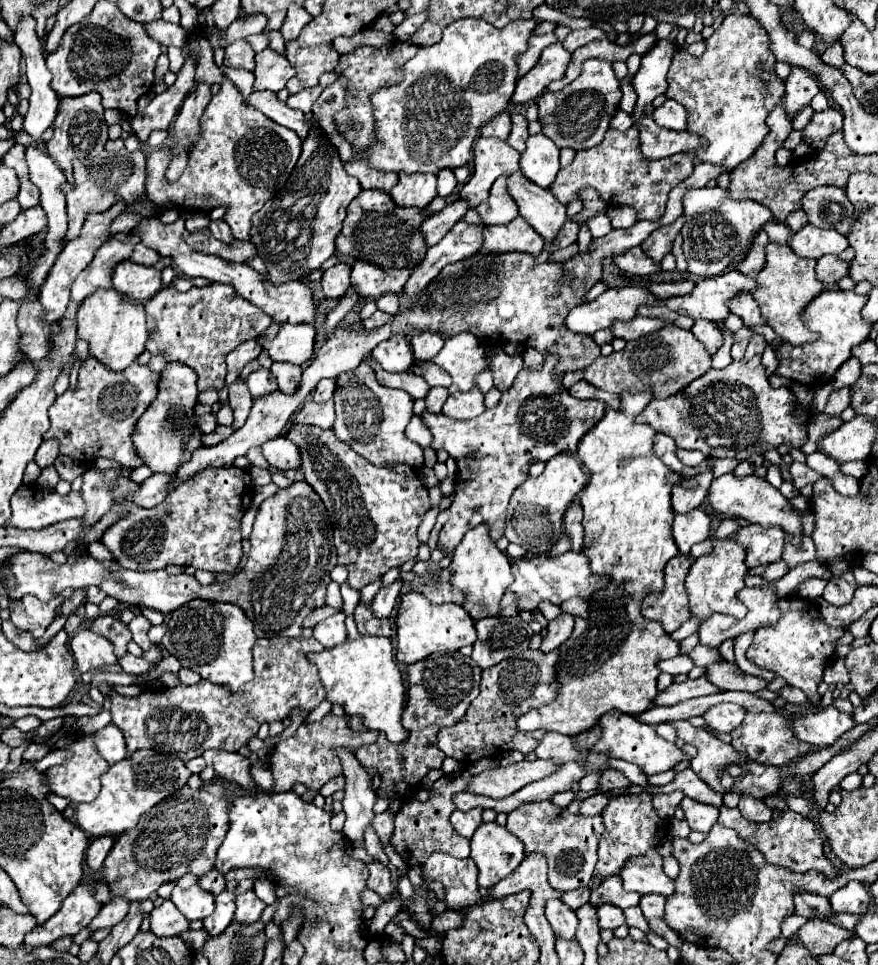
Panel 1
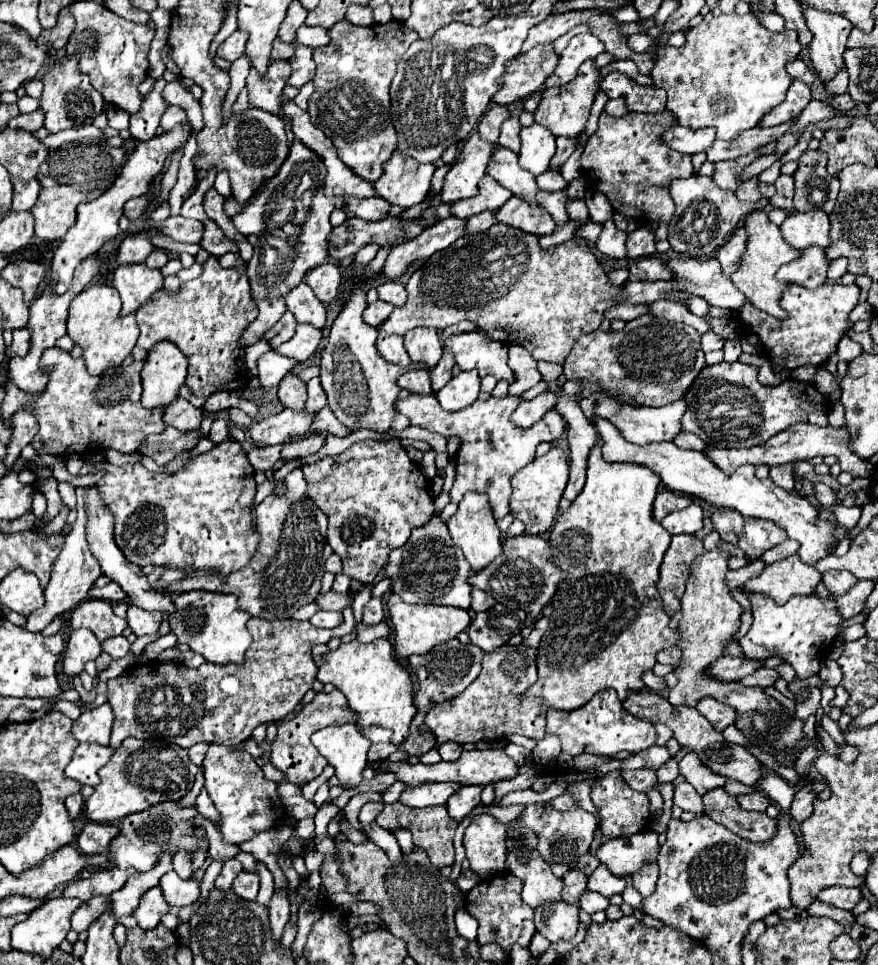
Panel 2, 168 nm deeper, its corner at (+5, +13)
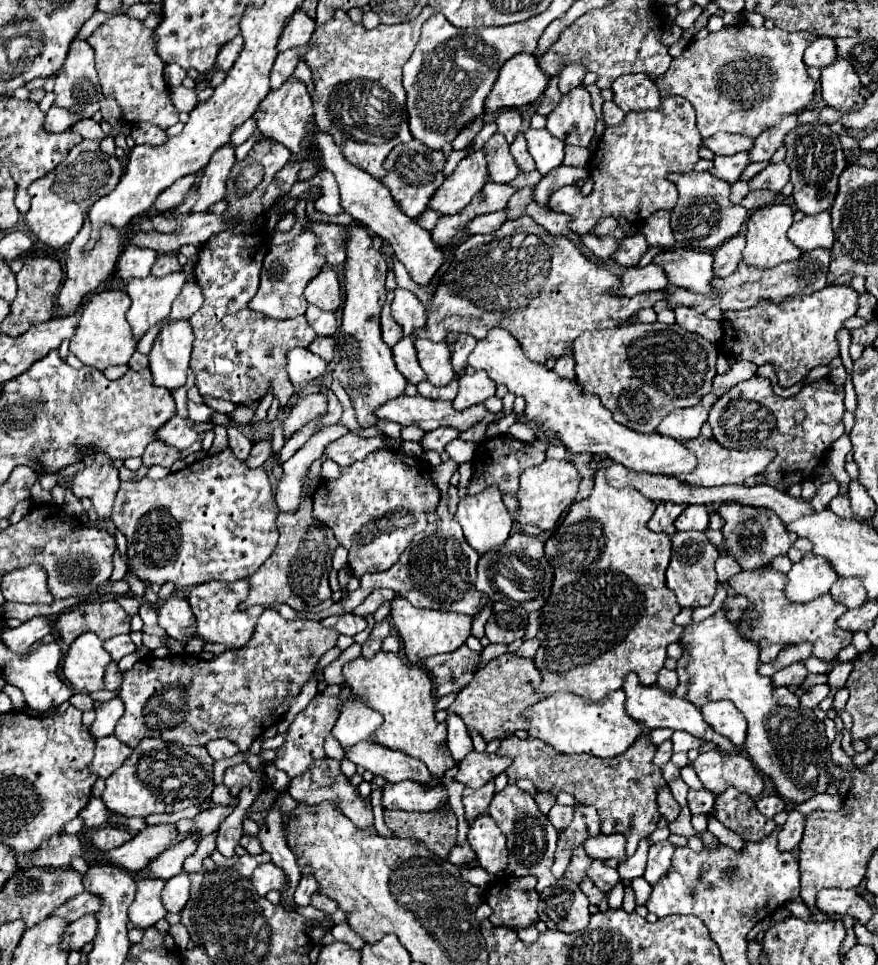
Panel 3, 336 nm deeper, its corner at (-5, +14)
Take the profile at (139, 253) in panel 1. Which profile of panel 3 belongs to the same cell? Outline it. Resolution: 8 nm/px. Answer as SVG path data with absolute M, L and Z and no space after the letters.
M126 245L118 259L118 273L122 279L128 277L146 277L156 259L154 249L144 249L138 245Z

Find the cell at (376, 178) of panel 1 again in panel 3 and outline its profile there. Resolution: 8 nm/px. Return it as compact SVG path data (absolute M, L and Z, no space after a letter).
M424 7L412 21L366 29L360 23L352 23L346 13L336 13L332 23L316 27L312 35L316 47L302 57L302 61L314 69L316 91L312 103L318 129L334 137L346 161L376 179L386 175L384 159L392 147L412 139L406 93L402 87L402 67L418 45L420 29L430 15L432 9Z

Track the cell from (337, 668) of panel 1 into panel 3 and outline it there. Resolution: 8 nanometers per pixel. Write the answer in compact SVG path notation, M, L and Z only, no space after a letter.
M378 651L372 659L358 657L346 663L342 667L342 675L344 685L348 685L354 695L366 699L368 707L384 717L382 727L376 731L376 743L424 761L434 777L442 777L444 771L454 765L450 753L442 751L442 743L446 741L446 723L436 723L434 719L432 681L424 669L404 663L396 653Z

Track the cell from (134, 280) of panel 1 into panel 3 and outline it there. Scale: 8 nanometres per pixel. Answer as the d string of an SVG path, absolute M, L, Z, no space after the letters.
M170 273L164 277L148 275L144 279L132 277L126 281L126 293L132 299L132 307L126 313L136 337L142 337L152 325L160 323L172 307L186 281L184 273Z

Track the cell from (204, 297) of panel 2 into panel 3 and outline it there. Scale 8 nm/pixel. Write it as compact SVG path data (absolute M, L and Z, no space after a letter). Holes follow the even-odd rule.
M258 141L248 157L232 167L226 193L226 201L230 207L226 213L242 215L242 221L240 225L236 225L236 229L226 229L224 233L210 237L208 245L198 251L200 259L194 273L196 283L204 293L204 303L190 317L190 325L196 335L190 367L196 373L196 387L204 397L226 399L236 405L252 405L266 395L268 385L272 383L274 397L280 399L280 405L286 405L294 395L294 387L288 381L284 357L288 349L308 347L308 343L316 337L304 315L288 320L274 320L266 319L262 317L262 313L248 309L248 301L258 291L262 259L268 251L266 243L270 243L270 235L264 227L266 213L260 213L260 197L288 159L290 151L284 145L264 145L264 141ZM252 163L262 163L266 175L254 191L238 195L236 177Z

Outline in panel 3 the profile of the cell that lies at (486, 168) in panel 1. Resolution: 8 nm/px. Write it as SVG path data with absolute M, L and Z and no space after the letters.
M482 149L458 163L456 171L444 179L428 207L440 211L442 215L458 213L484 187L486 177L488 177L488 159L486 151Z

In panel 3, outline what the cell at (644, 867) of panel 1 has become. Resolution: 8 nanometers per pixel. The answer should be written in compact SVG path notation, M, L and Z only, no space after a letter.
M600 833L598 837L592 837L584 843L584 849L588 855L592 855L594 859L600 859L600 861L608 861L608 859L616 859L618 863L620 861L626 861L628 855L626 855L626 841L624 841L624 835L604 835Z

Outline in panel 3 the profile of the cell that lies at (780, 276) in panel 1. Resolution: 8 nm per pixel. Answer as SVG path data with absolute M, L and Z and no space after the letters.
M774 203L774 205L754 211L746 225L746 247L742 251L744 263L748 267L756 267L756 269L770 269L770 267L776 267L778 263L798 259L802 255L802 251L796 245L792 245L786 237L786 231L790 225L792 225L792 209L788 205Z

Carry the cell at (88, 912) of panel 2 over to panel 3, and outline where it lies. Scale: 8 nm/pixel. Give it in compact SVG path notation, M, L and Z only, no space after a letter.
M88 913L78 921L72 921L68 925L68 937L64 937L64 941L68 941L68 949L82 949L88 941L94 939L96 929L98 929L98 919L94 913Z

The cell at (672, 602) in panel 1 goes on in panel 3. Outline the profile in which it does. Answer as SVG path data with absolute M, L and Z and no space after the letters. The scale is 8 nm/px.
M676 531L672 537L672 561L666 569L666 585L676 593L680 607L700 607L710 605L716 593L716 571L714 561L718 559L718 549L708 541L706 533L700 531Z

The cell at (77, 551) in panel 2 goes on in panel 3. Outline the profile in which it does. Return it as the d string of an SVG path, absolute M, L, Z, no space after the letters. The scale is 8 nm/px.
M38 615L38 617L32 617L30 621L22 623L16 629L4 631L4 641L14 653L24 653L26 647L40 641L50 631L52 631L52 619Z

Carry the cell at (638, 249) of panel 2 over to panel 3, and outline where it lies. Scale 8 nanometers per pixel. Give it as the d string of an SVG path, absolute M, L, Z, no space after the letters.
M636 233L632 237L624 237L622 243L620 243L620 249L616 251L616 255L612 255L614 261L618 261L620 265L626 265L626 267L636 267L638 261L642 259L642 255L646 253L648 249L648 243L646 243L646 237L642 233Z

